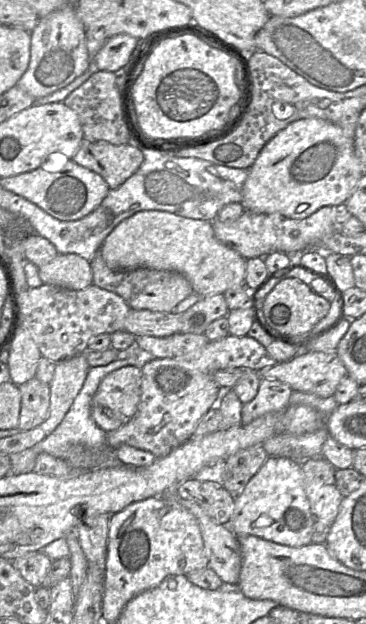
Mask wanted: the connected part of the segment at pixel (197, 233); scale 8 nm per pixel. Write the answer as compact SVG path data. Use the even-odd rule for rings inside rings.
M142 210L122 220L105 238L104 242L102 243L100 247L99 252L101 256L103 257L107 266L112 270L131 270L131 269L136 269L136 268L150 268L150 269L155 269L155 270L165 270L165 271L173 271L173 272L179 273L180 275L184 276L190 282L193 288L193 292L200 297L207 297L207 296L216 295L216 294L224 294L224 292L228 290L229 288L242 286L244 285L244 282L245 282L247 259L241 256L234 249L221 243L215 237L212 221L187 218L187 217L176 215L168 211Z

